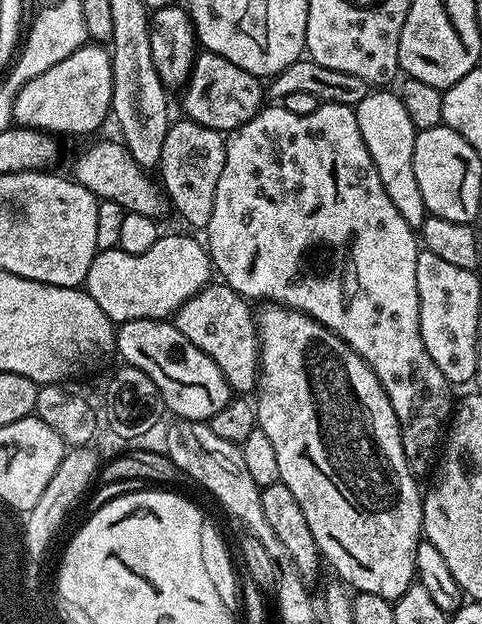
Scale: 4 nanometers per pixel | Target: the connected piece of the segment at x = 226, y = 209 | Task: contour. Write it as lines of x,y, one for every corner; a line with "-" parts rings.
322,103
309,115
293,115
293,111
285,111
282,104
264,107
259,110
249,123
231,130
225,137
225,167
221,167
221,179
217,179
217,199
213,199
213,219
209,219
205,230
205,244
211,255
214,272
221,276
222,284
237,291
248,299
256,297
259,303
267,302
286,305
319,321
329,331
338,335
357,355
365,359
365,363
377,375
381,387
385,387
385,395
393,403
393,411
399,420
399,430
403,436
405,459
412,473
422,475
436,468
441,446
445,441
445,430
453,413
453,386
441,375
437,363
425,351
425,343
421,339
421,319
419,318
419,296
417,295
417,259
421,252
416,230
401,219
397,207
393,207
389,195
385,195
385,187
381,187
381,175
377,175
377,167
373,167
373,159
365,147
365,139
361,139
361,131
357,127
357,115
349,105
324,105

